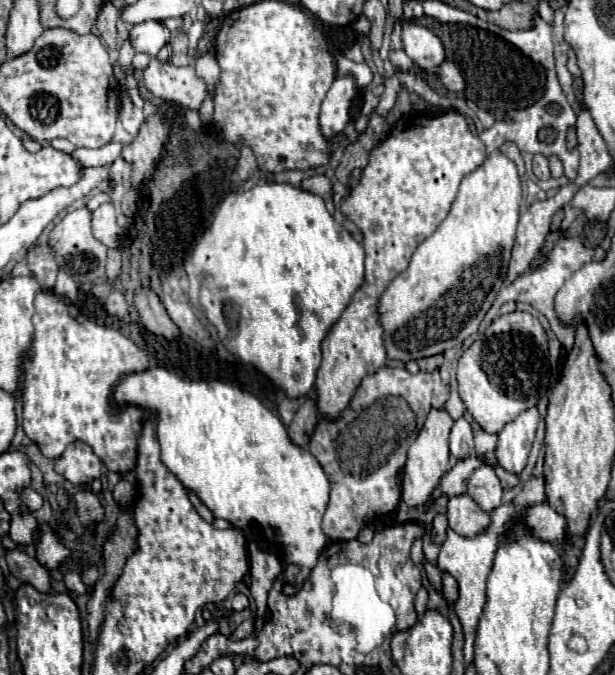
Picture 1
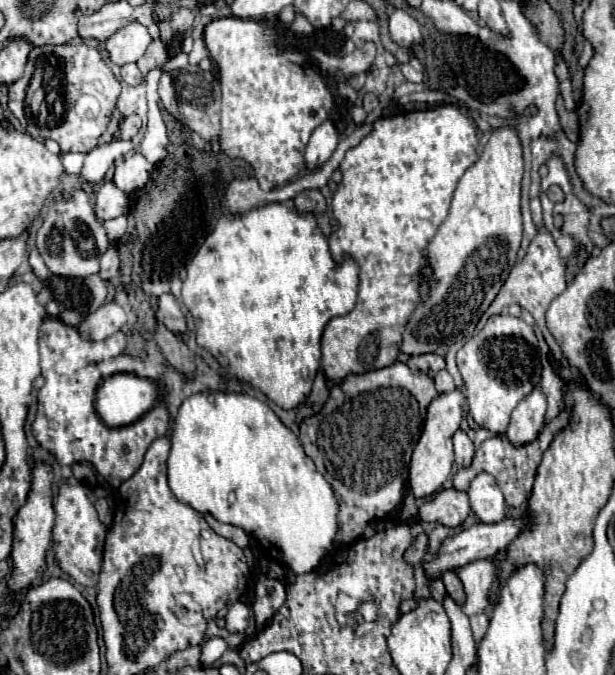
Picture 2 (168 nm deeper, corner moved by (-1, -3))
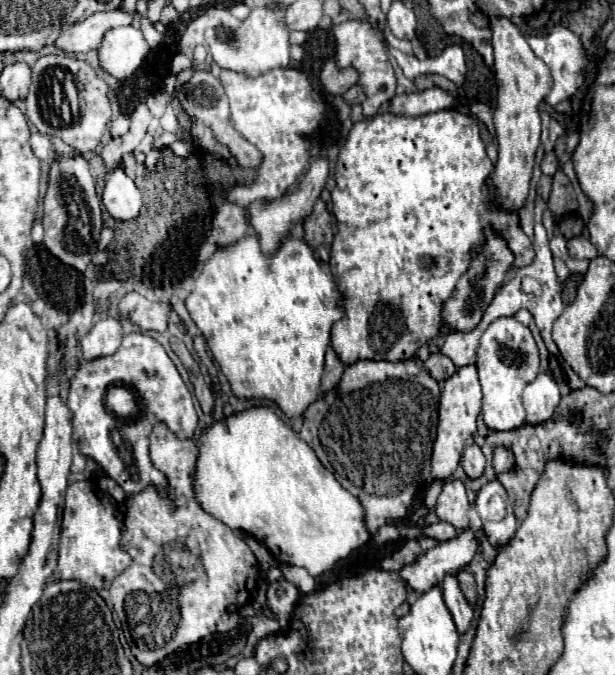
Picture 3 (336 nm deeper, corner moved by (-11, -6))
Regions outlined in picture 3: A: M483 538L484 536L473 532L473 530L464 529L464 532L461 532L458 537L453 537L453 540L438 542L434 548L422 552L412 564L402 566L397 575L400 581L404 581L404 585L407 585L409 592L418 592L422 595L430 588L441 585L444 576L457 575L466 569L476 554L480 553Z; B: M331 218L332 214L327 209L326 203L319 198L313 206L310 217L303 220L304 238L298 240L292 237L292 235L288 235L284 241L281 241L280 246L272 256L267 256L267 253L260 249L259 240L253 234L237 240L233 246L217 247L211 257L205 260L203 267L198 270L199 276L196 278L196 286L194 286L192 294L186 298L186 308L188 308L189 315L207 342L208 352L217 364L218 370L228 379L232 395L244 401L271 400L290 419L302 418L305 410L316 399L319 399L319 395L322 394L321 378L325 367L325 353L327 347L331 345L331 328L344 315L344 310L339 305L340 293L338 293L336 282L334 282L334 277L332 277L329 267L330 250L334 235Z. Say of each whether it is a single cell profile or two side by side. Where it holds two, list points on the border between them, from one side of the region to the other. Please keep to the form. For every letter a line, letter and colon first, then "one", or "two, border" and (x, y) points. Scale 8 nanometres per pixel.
A: one
B: two, border (303, 238), (303, 241), (312, 253), (322, 262), (328, 263)

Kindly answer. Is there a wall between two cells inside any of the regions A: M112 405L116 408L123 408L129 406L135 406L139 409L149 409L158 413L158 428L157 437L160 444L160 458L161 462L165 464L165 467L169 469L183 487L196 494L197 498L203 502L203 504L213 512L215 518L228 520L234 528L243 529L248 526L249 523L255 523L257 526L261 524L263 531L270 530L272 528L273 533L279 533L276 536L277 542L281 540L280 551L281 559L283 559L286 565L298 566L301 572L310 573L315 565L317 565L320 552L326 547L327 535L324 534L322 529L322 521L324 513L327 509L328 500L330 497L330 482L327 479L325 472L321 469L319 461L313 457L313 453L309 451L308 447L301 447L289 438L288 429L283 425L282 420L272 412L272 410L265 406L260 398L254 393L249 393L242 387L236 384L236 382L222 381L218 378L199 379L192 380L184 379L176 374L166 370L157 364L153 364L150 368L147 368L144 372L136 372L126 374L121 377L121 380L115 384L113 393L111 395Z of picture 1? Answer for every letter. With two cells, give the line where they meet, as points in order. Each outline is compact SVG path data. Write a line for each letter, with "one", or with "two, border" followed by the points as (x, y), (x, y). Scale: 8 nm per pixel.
A: one

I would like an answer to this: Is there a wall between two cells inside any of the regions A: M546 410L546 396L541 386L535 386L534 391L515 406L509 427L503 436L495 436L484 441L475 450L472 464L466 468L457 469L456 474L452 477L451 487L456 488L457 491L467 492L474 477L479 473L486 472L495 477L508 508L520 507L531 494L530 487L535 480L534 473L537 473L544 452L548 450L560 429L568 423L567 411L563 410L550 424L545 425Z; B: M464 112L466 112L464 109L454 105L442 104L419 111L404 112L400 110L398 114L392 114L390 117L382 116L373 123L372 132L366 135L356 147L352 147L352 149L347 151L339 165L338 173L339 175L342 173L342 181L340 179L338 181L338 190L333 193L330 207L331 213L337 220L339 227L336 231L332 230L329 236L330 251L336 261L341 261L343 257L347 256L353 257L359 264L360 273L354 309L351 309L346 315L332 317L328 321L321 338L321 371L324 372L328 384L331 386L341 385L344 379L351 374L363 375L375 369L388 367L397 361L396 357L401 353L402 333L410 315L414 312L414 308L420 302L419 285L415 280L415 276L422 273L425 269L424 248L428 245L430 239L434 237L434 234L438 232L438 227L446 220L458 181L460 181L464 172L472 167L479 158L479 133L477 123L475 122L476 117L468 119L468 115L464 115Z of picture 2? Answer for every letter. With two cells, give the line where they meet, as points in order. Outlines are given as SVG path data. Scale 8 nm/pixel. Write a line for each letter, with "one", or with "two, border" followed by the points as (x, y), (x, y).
A: two, border (545, 425), (534, 440), (525, 445), (514, 445), (502, 437)
B: one

